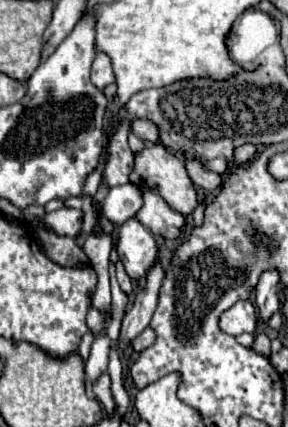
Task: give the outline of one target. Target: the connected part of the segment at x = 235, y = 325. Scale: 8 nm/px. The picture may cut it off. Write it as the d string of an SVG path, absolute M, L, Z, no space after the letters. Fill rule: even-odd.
M238 300L232 308L222 312L220 316L220 328L226 334L238 336L242 332L248 332L256 336L258 330L258 312L250 300Z

